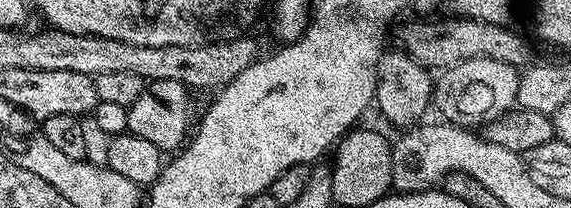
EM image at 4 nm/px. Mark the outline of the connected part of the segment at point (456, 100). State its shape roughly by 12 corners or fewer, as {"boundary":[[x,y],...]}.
{"boundary":[[472,56],[436,77],[448,123],[480,125],[516,105],[518,69]]}

